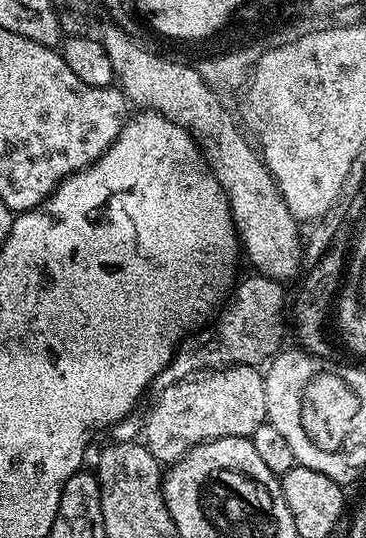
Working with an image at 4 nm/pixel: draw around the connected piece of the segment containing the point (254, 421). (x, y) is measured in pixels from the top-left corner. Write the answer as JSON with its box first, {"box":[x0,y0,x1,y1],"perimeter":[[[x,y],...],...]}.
{"box":[141,366,267,464],"perimeter":[[[224,366],[217,370],[205,370],[198,374],[192,374],[189,378],[183,378],[171,386],[165,387],[164,390],[158,391],[159,399],[155,402],[155,407],[147,414],[147,422],[142,427],[141,434],[145,439],[147,451],[161,464],[170,464],[184,458],[194,446],[199,446],[203,442],[208,442],[214,438],[245,438],[255,431],[262,422],[267,421],[267,405],[265,404],[265,384],[263,383],[264,375],[253,366]]]}

